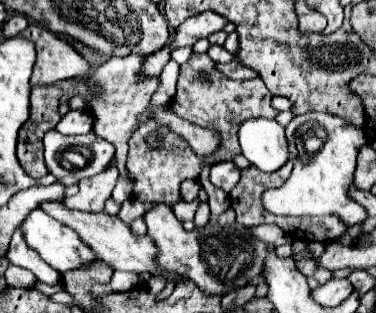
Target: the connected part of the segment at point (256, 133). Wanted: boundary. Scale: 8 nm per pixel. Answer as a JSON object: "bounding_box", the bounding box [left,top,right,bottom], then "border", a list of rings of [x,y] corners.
{"bounding_box":[240,118,288,172],"border":[[[268,118],[246,120],[240,130],[242,154],[262,172],[276,172],[288,162],[288,140],[284,126]]]}

